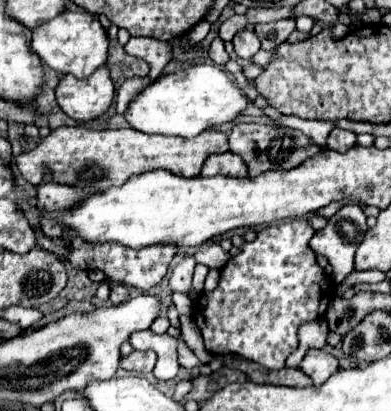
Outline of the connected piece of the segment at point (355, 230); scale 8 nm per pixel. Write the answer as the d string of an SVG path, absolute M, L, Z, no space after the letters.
M343 206L329 224L315 232L309 246L315 254L321 254L331 264L331 276L341 282L353 270L353 256L367 232L367 222L361 206Z

